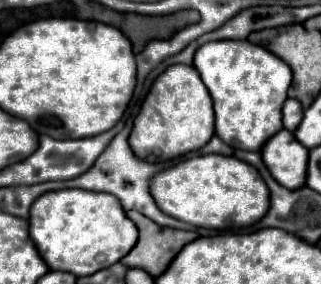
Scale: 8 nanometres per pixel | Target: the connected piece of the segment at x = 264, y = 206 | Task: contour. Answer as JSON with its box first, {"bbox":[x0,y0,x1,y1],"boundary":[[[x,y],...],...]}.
{"bbox":[150,155,270,231],"boundary":[[[198,155],[176,163],[154,177],[150,193],[166,215],[194,227],[220,231],[254,225],[270,209],[270,193],[260,173],[244,161],[224,155]]]}

